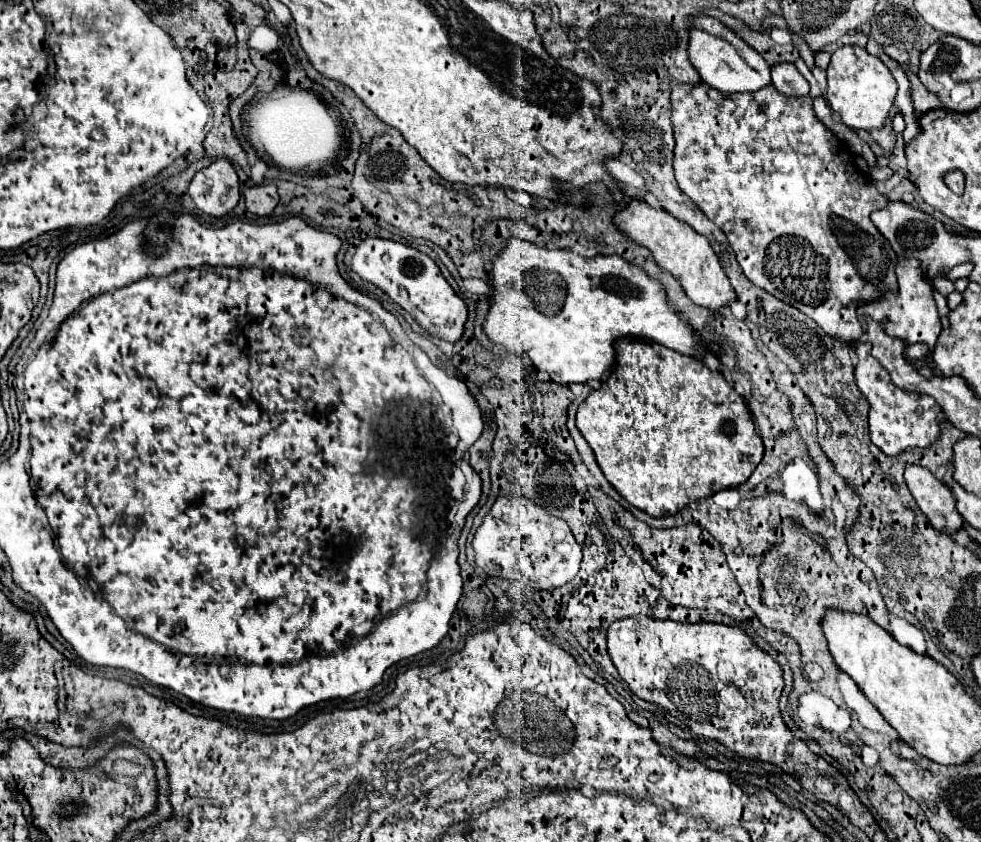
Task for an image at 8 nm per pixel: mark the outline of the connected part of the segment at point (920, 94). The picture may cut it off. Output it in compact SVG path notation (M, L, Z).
M905 71L905 73L907 73L907 79L909 79L909 83L911 83L911 101L913 101L915 111L925 113L925 111L931 111L931 109L941 107L941 105L937 105L937 97L933 97L933 93L929 93L929 91L921 85L919 77L917 77L913 71Z

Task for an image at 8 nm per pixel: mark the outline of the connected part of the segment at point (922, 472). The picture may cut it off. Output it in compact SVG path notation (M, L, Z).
M907 463L905 481L919 509L925 513L925 517L937 531L951 535L961 529L963 519L955 509L953 493L941 481L937 481L929 469Z

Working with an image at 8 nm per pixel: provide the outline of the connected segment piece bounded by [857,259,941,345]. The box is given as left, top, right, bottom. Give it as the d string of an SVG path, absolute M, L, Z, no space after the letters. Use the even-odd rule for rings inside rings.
M899 259L895 265L895 273L897 273L897 283L899 283L899 293L897 295L885 293L877 301L861 305L857 311L859 317L861 319L873 317L875 321L885 321L885 331L891 337L899 337L907 343L935 345L941 333L941 321L939 321L937 307L935 307L935 299L931 295L931 285L925 281L925 277L921 277L921 269L917 261L913 259Z

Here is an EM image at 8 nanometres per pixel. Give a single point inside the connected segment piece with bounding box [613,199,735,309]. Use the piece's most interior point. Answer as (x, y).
(677, 249)

